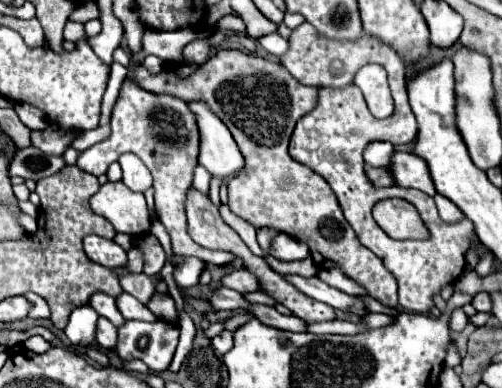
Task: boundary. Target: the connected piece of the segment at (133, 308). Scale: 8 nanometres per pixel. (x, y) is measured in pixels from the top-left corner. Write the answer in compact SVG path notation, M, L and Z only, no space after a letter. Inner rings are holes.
M125 292L117 298L117 308L125 316L125 320L145 320L145 322L157 320L157 316L147 306L143 306L137 298L133 298Z

